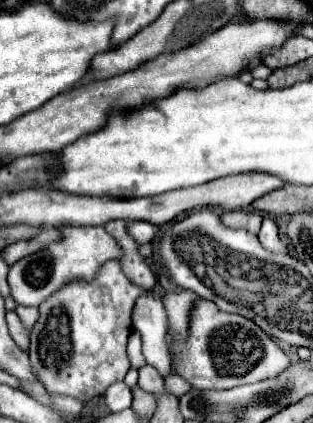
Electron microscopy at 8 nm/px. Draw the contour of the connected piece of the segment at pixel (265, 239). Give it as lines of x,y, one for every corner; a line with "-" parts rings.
265,217
263,219
263,225
261,225
261,231
259,231
259,241
261,245
271,251
271,253
285,253
285,245
281,243
279,235
277,235
277,225
273,219

